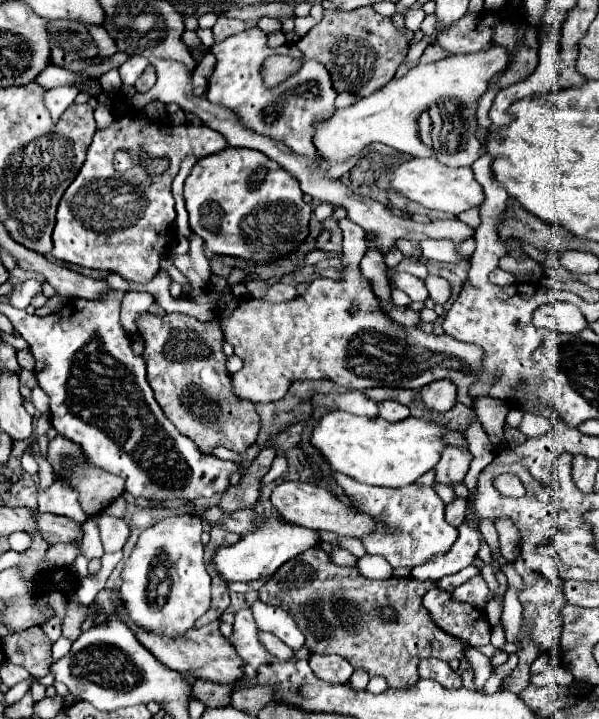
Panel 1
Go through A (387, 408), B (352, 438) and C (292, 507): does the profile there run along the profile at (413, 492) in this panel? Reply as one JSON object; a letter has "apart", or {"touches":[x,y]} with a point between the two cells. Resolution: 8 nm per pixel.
{"A":"apart","B":{"touches":[370,484]},"C":{"touches":[367,514]}}

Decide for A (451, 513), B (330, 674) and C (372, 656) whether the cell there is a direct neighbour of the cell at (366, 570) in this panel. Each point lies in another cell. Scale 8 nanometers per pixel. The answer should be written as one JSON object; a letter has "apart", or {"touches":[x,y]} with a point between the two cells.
{"A":"apart","B":"apart","C":{"touches":[370,578]}}

